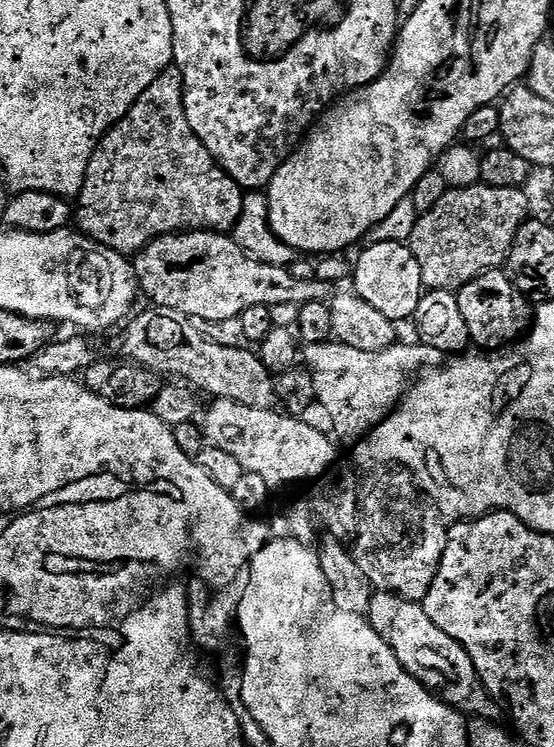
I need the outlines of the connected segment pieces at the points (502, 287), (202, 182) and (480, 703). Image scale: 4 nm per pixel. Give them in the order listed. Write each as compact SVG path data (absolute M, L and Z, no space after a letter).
M493 270L478 274L456 292L458 310L466 321L469 341L480 350L499 350L519 341L529 331L534 308L529 297L512 285L507 271Z
M174 66L152 77L144 93L127 114L100 137L86 166L84 185L74 200L74 224L95 244L115 252L135 254L159 236L174 232L227 233L235 228L243 210L246 192L202 146L198 134L190 130L184 105L184 79Z
M376 590L372 593L372 601L368 607L366 619L368 625L380 635L382 642L386 642L386 646L390 646L390 650L394 650L398 662L402 662L405 670L418 682L422 682L428 689L435 692L445 704L477 720L499 721L502 709L492 699L491 694L484 689L484 684L474 670L474 662L470 662L470 654L466 654L466 650L462 650L462 646L458 646L458 642L454 642L454 638L442 634L442 630L438 630L438 626L434 626L434 622L430 622L430 614L426 614L423 603L395 596L392 592Z

